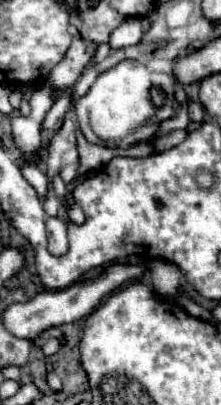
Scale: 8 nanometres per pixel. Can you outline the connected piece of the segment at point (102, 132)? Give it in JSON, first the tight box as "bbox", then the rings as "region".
{"bbox":[75,60,175,148],"region":[[[123,60],[113,70],[97,76],[97,82],[77,102],[75,112],[83,136],[93,144],[127,148],[155,134],[157,126],[173,116],[175,76],[149,72],[135,60]]]}

